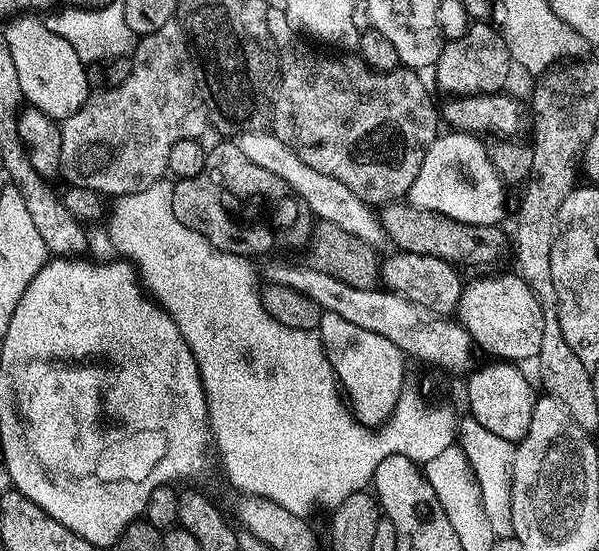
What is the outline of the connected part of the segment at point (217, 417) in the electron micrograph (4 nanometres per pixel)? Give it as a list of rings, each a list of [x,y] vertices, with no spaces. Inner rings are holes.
[[[162,178],[135,194],[116,197],[117,206],[114,210],[112,207],[107,220],[107,223],[109,222],[109,240],[113,243],[114,250],[117,251],[114,253],[120,254],[132,262],[143,279],[144,287],[148,289],[153,299],[165,309],[165,313],[175,322],[175,326],[179,326],[179,334],[183,334],[183,338],[199,366],[201,385],[207,398],[209,430],[215,441],[216,451],[217,448],[221,451],[221,460],[225,463],[225,472],[229,475],[230,482],[238,488],[238,493],[246,496],[262,496],[271,502],[279,502],[279,506],[291,509],[297,516],[305,516],[312,504],[321,503],[326,510],[337,508],[339,502],[343,502],[343,498],[351,498],[351,494],[364,492],[372,485],[373,475],[379,462],[383,462],[383,458],[387,458],[385,436],[365,436],[369,429],[358,424],[343,405],[343,396],[339,391],[337,379],[331,370],[331,364],[327,362],[327,354],[323,350],[316,332],[291,330],[291,326],[283,326],[279,322],[275,322],[275,318],[271,318],[271,314],[267,314],[267,310],[263,310],[259,283],[257,284],[259,276],[255,268],[249,265],[252,263],[244,256],[220,252],[218,248],[211,246],[211,242],[207,242],[207,238],[203,238],[203,234],[195,234],[195,230],[183,226],[183,222],[179,222],[179,218],[175,218],[175,210],[171,210],[173,186],[172,179]]]

